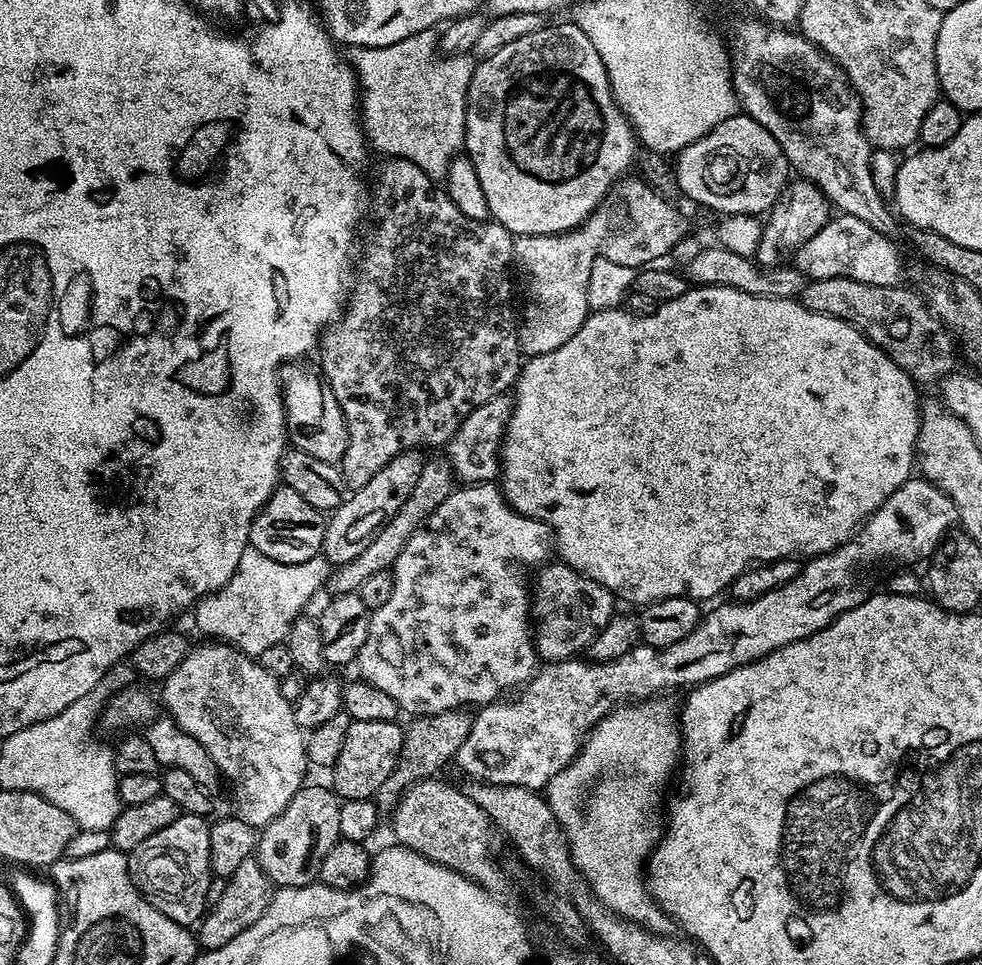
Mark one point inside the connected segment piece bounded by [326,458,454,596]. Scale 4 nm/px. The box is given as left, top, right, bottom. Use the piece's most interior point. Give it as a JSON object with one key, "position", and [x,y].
{"position":[436,482]}

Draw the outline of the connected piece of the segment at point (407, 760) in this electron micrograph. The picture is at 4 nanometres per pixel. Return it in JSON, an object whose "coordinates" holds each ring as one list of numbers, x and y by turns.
{"coordinates":[[452,709,440,712,438,715,420,716,410,720,410,726,405,727,403,746,394,774,390,774,390,777,382,782,374,797,381,815,389,815,396,808,401,794,410,785,435,777,443,764,447,761,449,763,455,757,456,752,469,736,473,719,469,711]]}

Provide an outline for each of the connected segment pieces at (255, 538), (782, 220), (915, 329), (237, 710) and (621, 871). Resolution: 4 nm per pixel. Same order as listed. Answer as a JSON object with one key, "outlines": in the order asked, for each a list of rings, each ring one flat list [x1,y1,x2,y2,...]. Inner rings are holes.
{"outlines":[[[278,486,270,494,268,501,256,512,254,522,250,526,248,542,257,548,266,558,274,558,278,562,297,564,321,555,324,546,325,513,318,511,298,490,290,490,286,486]],[[803,178,789,179,784,185,772,207,766,213,763,221,763,232,761,234,761,244,758,246,754,255,756,264,764,269,771,269,779,265,780,252,795,249,801,244,805,244,822,226,826,226,830,217,833,215,834,208,828,196,812,180]],[[854,278,808,280,798,302,814,314,826,314,854,326,871,344,877,344,917,385,935,385,957,367,952,353,954,336,937,318,919,291,900,284,874,286]],[[204,642,201,648,193,647,188,656,162,682,167,715,190,738,204,747,214,758,220,775,232,783,236,795,236,808,240,819,257,830,263,828,278,814,286,810,290,798,305,787,304,771,309,771,306,736,294,718,293,701,282,698,280,680,260,665,259,659,240,652,227,642]],[[660,698,628,702,613,708,603,720,594,725,581,743,576,757,561,772,554,774,546,785,546,799,550,810,564,829,568,847,572,850,572,862,592,895,598,897,616,915,623,916,625,920,638,924,653,934,667,933,670,920,648,891,646,861,662,835,661,829,656,829,662,824,660,803,664,800,668,779,671,776,673,779,681,756,682,737,674,708,672,712,671,706,663,704],[595,780,596,793,584,800,588,787]]]}

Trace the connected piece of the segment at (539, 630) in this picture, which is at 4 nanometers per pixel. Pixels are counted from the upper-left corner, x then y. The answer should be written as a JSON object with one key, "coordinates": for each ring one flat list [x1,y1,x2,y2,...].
{"coordinates":[[548,562,539,569,534,584,534,643,541,661,555,662,579,657,598,638,614,615,614,597,606,586,586,578,563,562]]}

